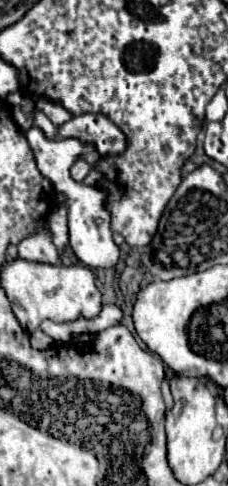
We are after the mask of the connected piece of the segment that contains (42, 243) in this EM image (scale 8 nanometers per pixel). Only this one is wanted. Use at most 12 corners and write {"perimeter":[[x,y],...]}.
{"perimeter":[[49,229],[25,237],[19,257],[39,263],[59,263],[59,251]]}

